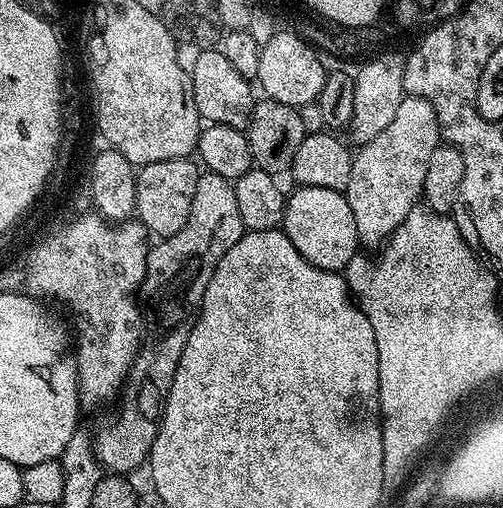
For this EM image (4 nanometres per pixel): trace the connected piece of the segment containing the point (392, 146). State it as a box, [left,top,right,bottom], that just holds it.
[345,95,441,248]

